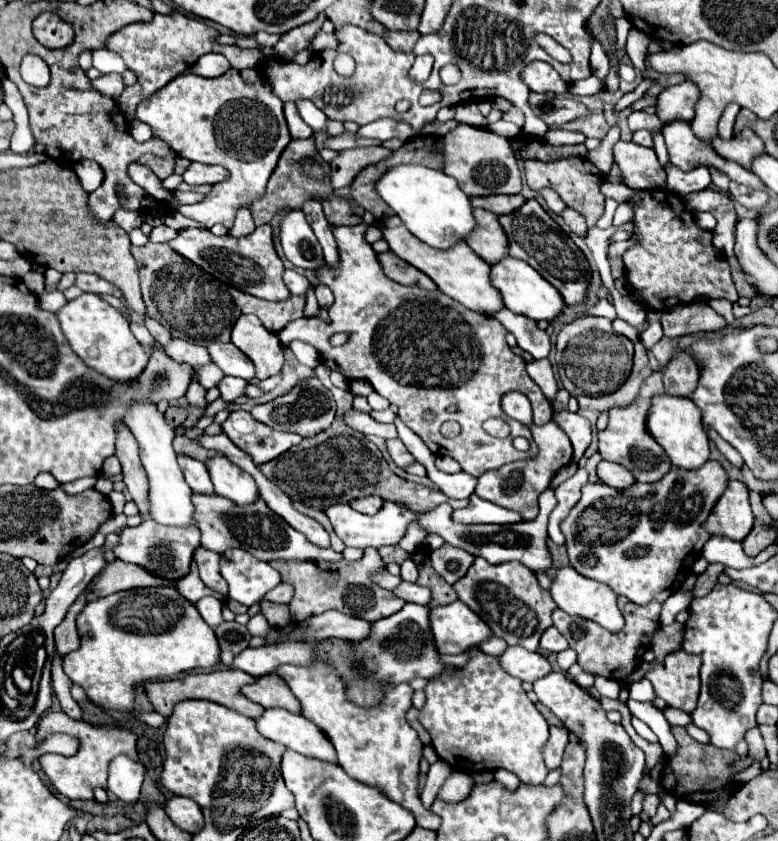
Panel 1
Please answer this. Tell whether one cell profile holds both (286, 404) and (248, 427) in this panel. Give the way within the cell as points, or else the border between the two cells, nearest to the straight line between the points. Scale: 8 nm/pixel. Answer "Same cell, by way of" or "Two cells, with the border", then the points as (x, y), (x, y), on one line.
Two cells, with the border (250, 412), (258, 422), (262, 422), (262, 424), (266, 424), (266, 426), (274, 430), (299, 434), (303, 438)

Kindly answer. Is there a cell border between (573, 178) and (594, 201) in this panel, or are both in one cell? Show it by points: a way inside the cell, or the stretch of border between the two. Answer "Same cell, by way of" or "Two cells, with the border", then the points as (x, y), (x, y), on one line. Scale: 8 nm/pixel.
Same cell, by way of (590, 183)

